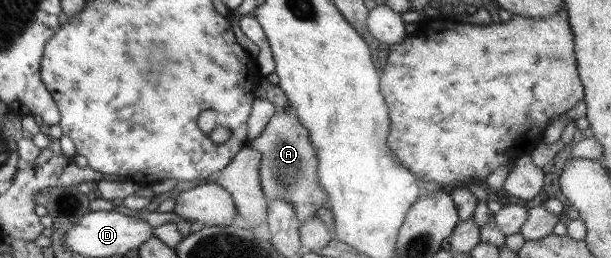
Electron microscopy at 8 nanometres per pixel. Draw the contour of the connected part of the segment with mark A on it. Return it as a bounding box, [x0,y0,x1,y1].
[245,104,326,226]

